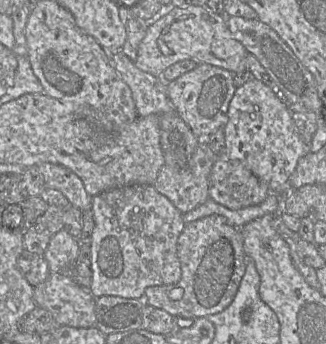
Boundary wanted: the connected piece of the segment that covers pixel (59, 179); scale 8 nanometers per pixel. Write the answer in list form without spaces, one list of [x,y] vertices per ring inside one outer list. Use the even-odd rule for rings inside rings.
[[[49,162],[41,163],[37,168],[44,178],[45,187],[60,191],[70,206],[81,211],[91,209],[93,197],[86,192],[81,179],[71,170]]]

